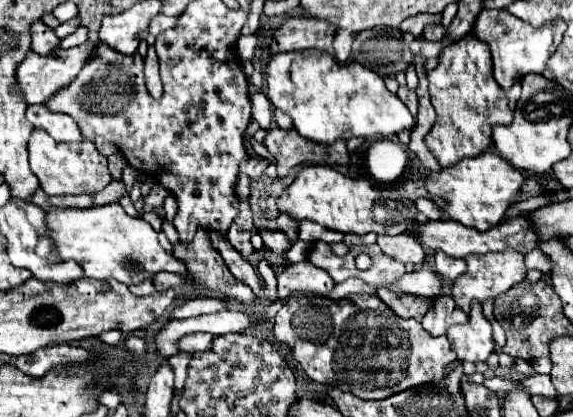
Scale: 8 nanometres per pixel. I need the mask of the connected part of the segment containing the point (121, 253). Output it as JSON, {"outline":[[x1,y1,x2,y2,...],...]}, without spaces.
{"outline":[[119,203,91,209,53,209,47,213,47,223,51,229,49,237,53,237,57,247,57,257,61,261,75,259,91,279,117,279,119,283,135,285,161,271,171,271,181,277,189,275,179,259,163,251,153,227,141,217,127,215]]}

